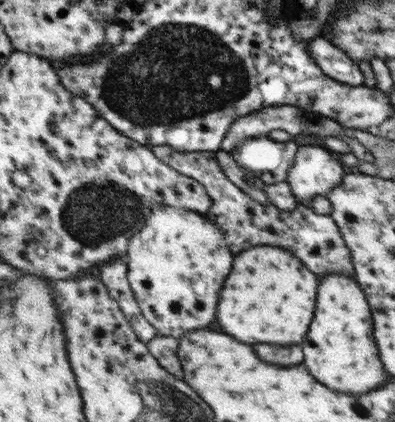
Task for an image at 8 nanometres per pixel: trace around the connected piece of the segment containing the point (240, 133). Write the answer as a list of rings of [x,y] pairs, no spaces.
[[[291,105],[263,108],[239,118],[236,118],[229,133],[223,139],[221,149],[231,152],[245,139],[267,136],[270,131],[281,129],[296,136],[305,132],[307,120],[304,109]]]

